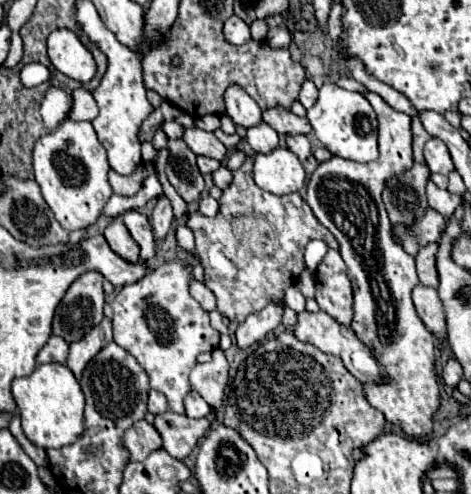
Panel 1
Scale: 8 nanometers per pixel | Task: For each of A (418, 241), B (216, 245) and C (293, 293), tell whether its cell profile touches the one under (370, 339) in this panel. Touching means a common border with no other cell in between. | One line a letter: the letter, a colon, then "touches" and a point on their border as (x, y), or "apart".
A: touches (400, 245)
B: touches (321, 223)
C: apart

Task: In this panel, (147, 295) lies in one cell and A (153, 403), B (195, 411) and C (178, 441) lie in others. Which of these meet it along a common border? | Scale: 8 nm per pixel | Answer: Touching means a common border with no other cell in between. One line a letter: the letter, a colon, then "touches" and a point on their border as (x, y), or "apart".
A: touches (164, 395)
B: touches (183, 402)
C: touches (176, 412)

